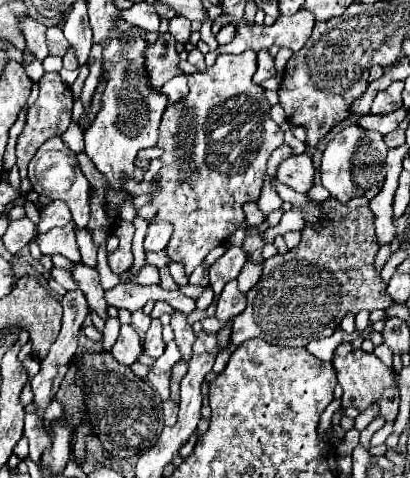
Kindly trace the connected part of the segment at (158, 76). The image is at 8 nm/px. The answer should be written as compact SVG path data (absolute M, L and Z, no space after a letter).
M169 32L159 34L155 44L147 44L143 50L143 56L145 56L145 70L149 76L149 86L153 86L153 90L157 90L157 92L173 76L185 74L179 68L177 40Z

